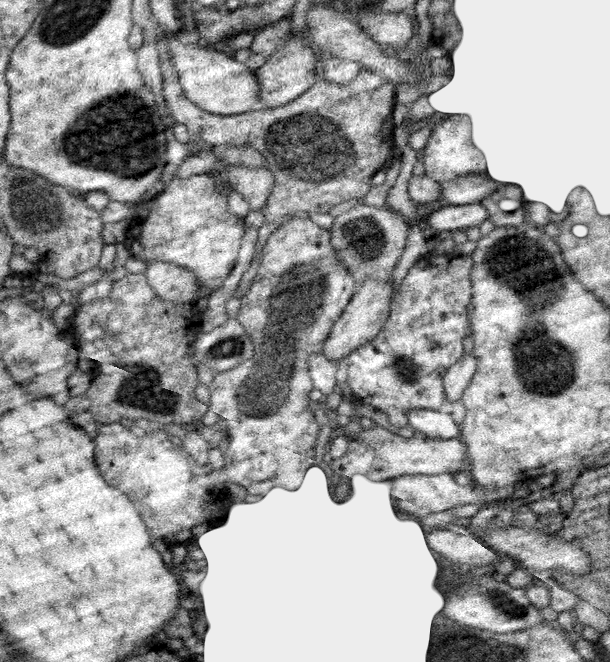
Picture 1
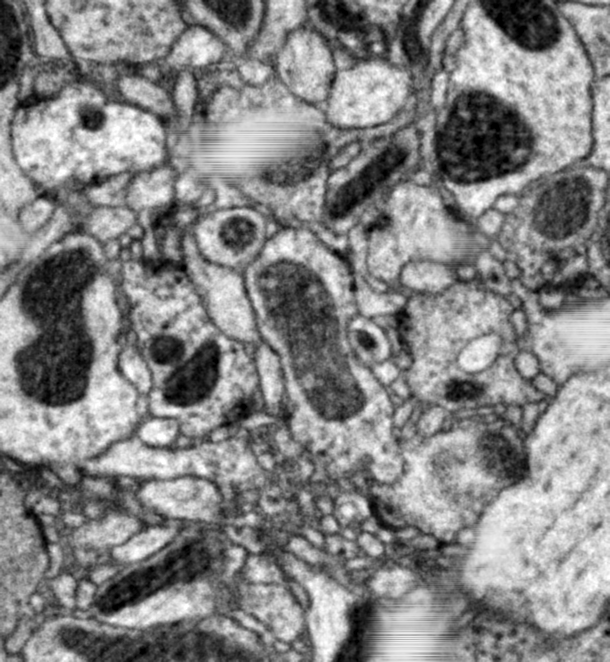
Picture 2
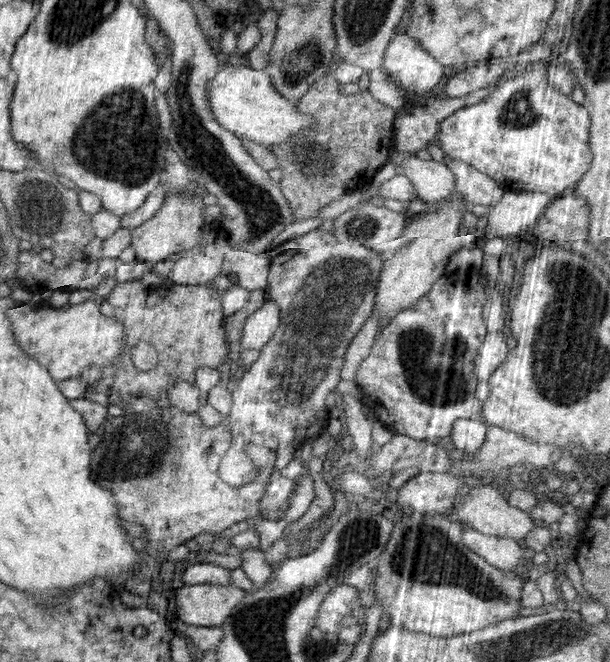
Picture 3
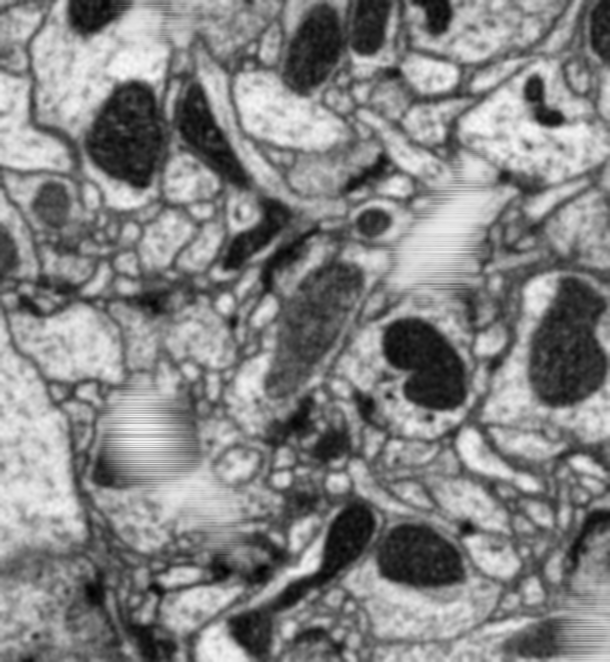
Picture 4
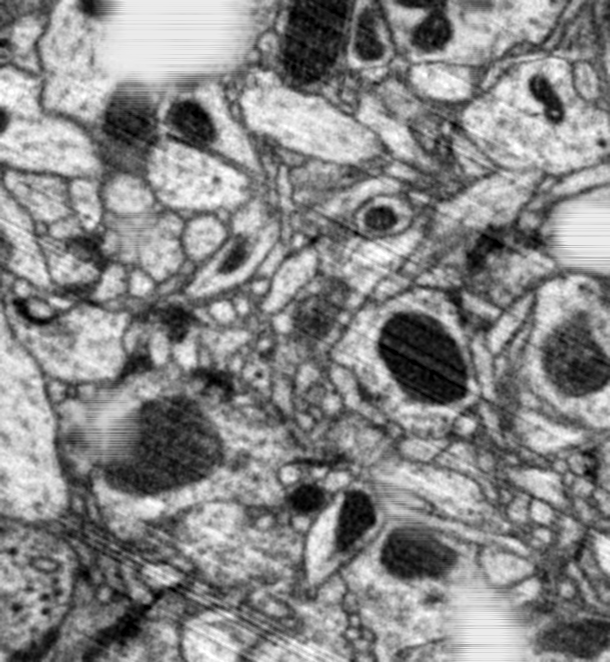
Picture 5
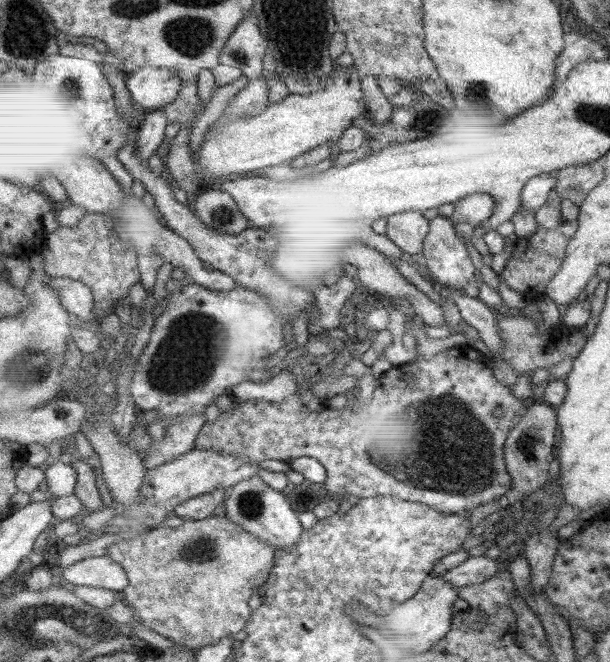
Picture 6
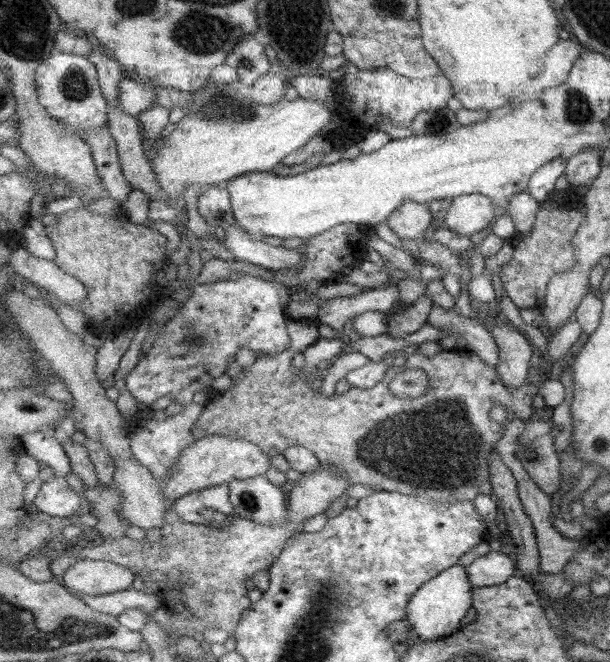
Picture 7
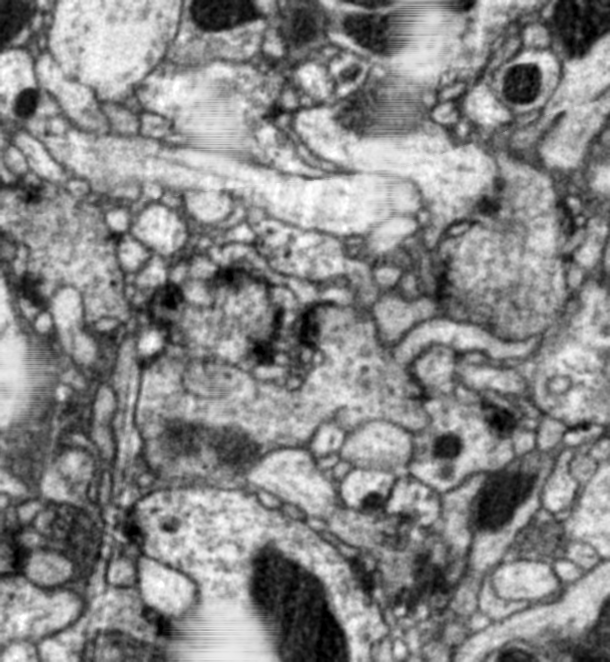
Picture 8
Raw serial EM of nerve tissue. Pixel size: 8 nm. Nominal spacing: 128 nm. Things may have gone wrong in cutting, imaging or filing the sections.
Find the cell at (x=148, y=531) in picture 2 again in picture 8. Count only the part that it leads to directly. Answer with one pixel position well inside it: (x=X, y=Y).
(x=528, y=581)

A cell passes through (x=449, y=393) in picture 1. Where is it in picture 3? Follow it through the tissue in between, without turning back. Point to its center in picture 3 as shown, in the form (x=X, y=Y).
(x=492, y=351)

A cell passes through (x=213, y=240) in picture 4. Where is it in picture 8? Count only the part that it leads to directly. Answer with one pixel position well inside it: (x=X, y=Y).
(x=207, y=206)

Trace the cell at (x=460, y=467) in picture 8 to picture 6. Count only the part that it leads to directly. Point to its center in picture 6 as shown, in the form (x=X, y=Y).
(x=181, y=437)

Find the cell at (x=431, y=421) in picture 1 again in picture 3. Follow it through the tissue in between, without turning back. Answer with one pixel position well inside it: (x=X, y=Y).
(x=467, y=435)

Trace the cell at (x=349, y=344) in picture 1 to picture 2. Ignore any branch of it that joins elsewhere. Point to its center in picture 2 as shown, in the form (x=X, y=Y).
(x=222, y=291)

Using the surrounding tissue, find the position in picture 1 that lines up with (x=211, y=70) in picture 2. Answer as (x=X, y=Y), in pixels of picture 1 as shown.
(x=388, y=65)

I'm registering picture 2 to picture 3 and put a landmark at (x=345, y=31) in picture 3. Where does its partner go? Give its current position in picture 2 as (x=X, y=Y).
(x=254, y=29)

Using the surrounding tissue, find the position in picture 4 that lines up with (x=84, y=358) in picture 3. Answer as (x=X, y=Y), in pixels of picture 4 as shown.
(x=74, y=360)

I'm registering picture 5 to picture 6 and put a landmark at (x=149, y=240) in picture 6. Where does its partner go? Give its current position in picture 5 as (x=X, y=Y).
(x=460, y=240)

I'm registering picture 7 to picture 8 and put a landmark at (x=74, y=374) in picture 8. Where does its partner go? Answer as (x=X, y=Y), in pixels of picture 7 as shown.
(x=546, y=376)

